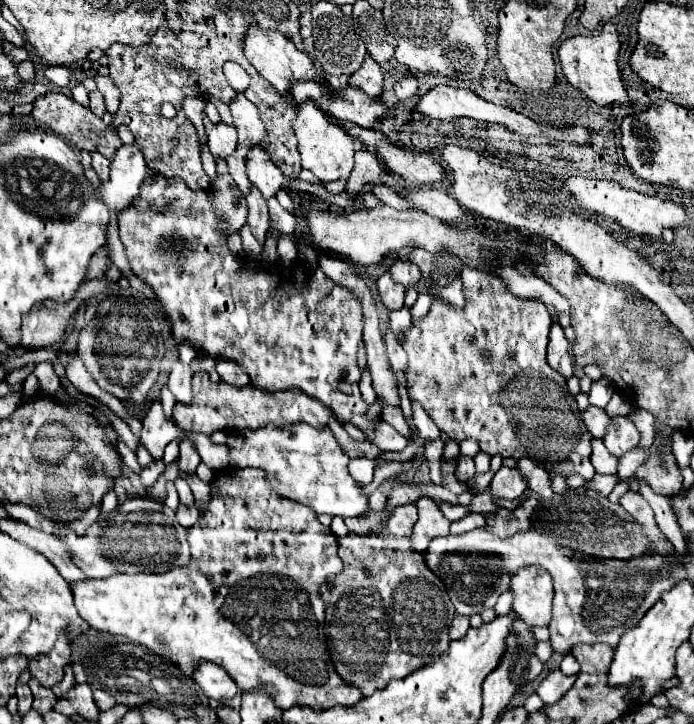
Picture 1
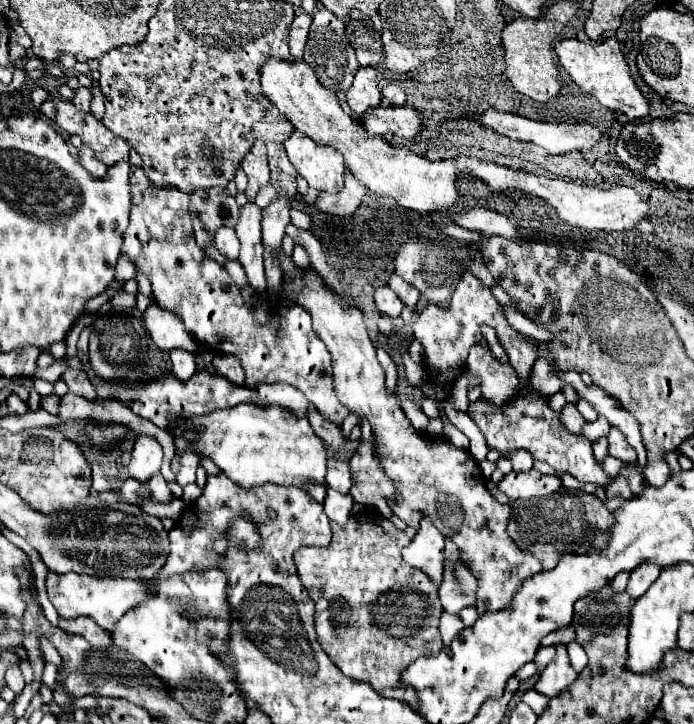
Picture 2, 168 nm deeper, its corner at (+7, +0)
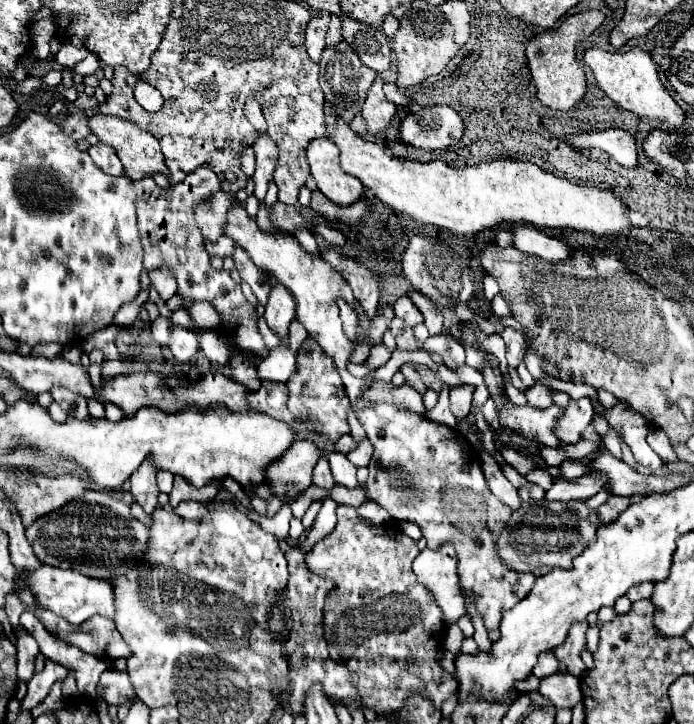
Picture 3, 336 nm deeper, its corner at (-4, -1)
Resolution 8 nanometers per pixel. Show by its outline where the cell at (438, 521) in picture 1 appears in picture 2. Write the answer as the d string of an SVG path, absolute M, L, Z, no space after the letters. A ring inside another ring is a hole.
M422 521L412 543L402 551L402 559L424 571L432 583L440 587L444 581L444 535L432 525L432 521Z

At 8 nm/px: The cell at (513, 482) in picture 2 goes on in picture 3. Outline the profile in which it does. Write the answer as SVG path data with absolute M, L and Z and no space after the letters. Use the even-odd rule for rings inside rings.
M583 474L577 480L555 480L545 492L545 500L589 500L599 490L607 490L603 484L603 476L591 474Z

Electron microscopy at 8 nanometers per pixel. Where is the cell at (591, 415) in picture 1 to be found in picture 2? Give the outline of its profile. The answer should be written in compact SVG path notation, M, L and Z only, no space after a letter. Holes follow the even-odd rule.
M566 403L564 405L564 409L562 409L562 413L560 413L560 423L568 429L568 433L580 433L582 431L582 427L584 427L584 417L580 415L580 411L576 409L576 405L572 405L572 403Z

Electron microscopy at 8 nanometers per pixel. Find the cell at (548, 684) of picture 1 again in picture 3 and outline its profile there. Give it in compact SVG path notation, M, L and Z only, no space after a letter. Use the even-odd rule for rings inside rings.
M585 620L583 622L575 622L569 628L567 640L553 650L555 658L567 666L567 672L577 676L577 678L581 678L585 674L585 670L587 670L583 660L581 660L581 652L585 648L585 632L587 632L587 628L589 626L587 626Z

